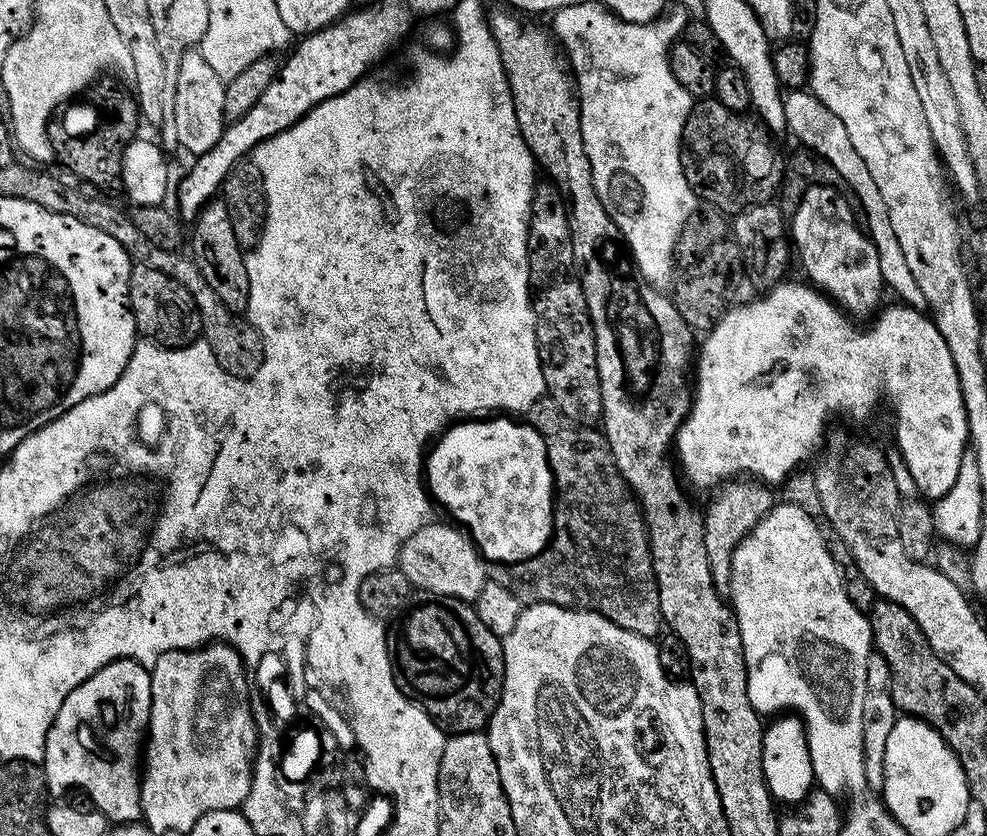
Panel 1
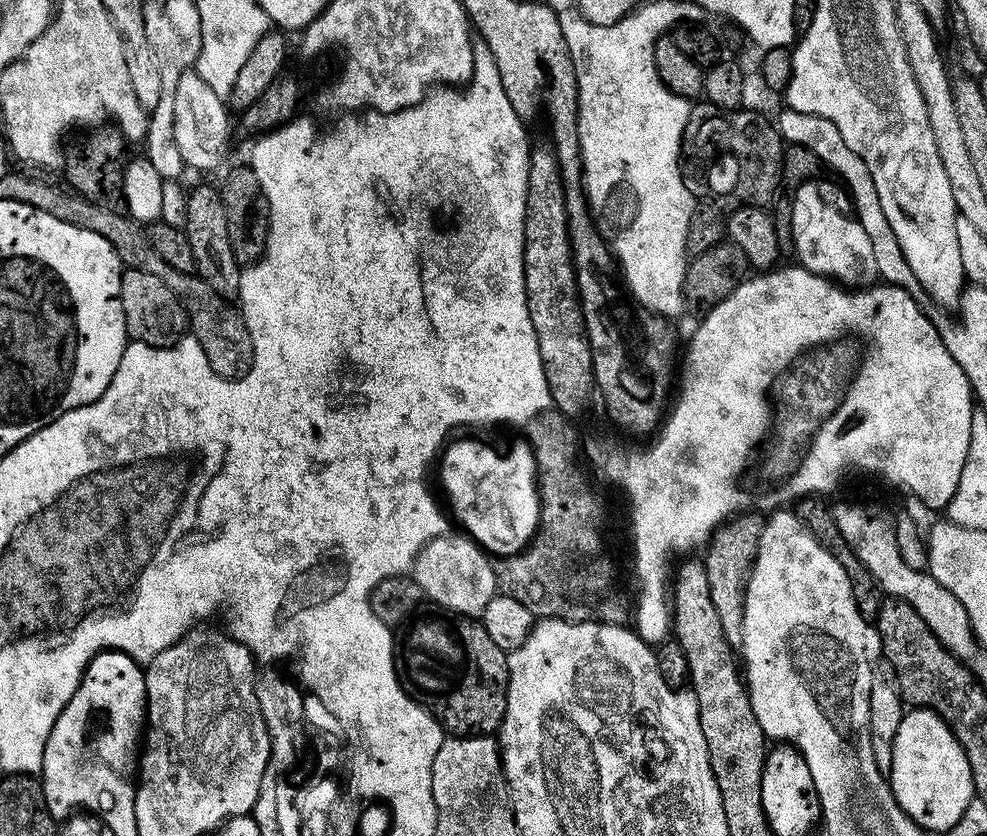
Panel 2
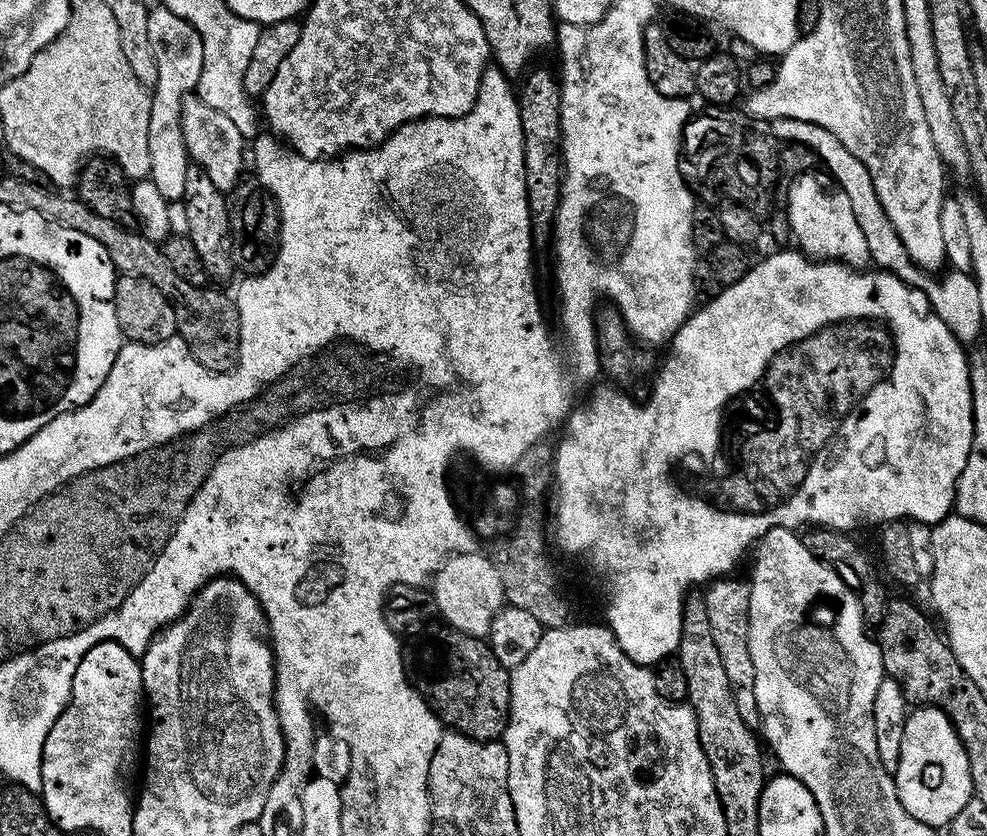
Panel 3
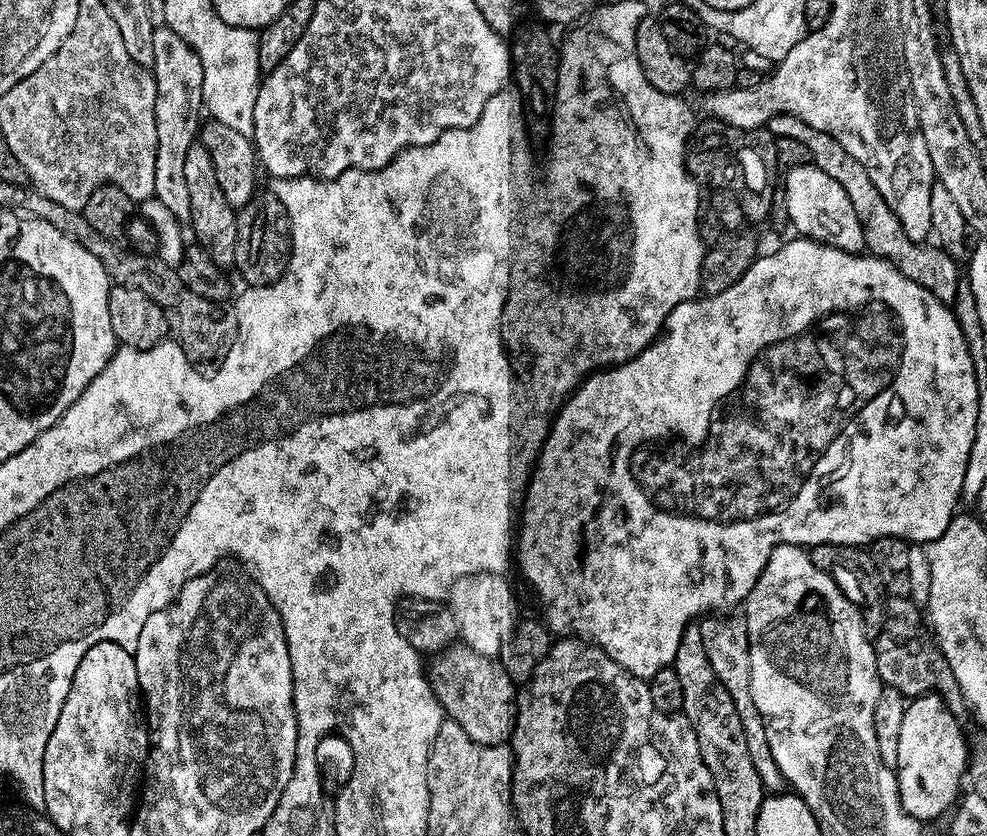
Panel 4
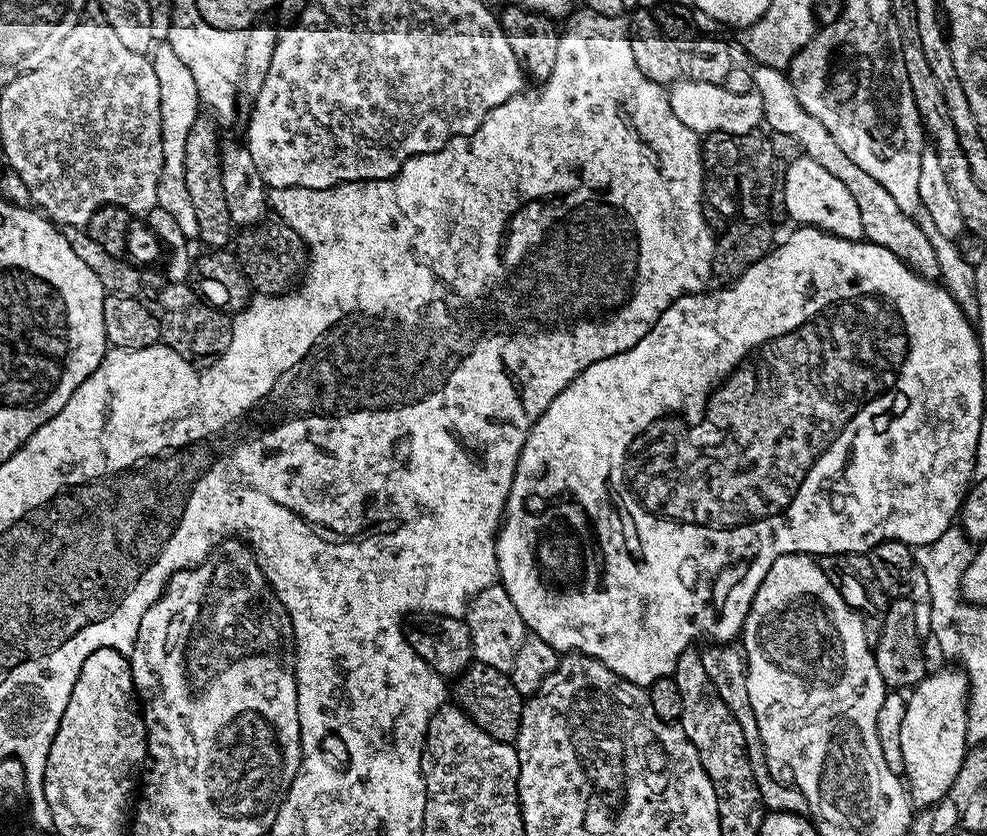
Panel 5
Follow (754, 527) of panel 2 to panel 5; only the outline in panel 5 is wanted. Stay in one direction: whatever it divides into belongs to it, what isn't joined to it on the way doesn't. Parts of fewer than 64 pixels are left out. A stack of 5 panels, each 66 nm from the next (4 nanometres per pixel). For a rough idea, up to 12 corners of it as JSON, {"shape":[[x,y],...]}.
{"shape":[[735,643],[700,652],[730,706],[768,812],[808,812],[799,788],[779,784],[750,706],[748,658]]}

